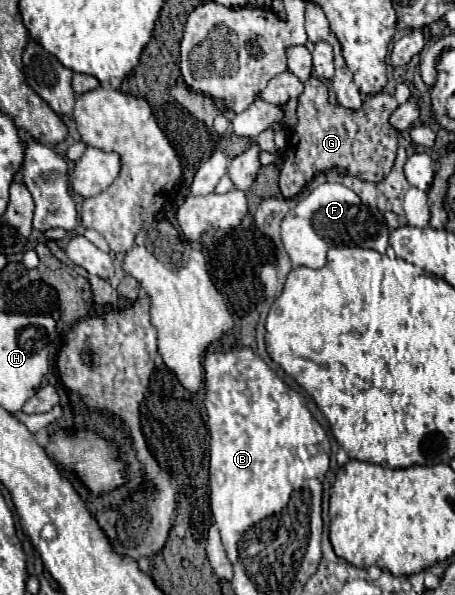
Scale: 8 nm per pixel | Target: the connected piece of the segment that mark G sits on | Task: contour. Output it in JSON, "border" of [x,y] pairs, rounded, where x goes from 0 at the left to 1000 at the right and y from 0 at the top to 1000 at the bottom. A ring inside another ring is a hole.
{"border":[[[681,128],[655,165],[653,212],[635,230],[631,269],[613,299],[613,316],[626,333],[648,333],[688,299],[692,286],[714,289],[723,282],[749,282],[802,306],[837,306],[864,282],[873,259],[873,218],[855,208],[855,195],[886,165],[895,165],[890,155],[881,161],[833,155],[811,161],[793,185],[749,185],[745,175],[723,175],[721,148],[714,145],[699,131]],[[793,245],[807,245],[807,252],[793,252]]]}

